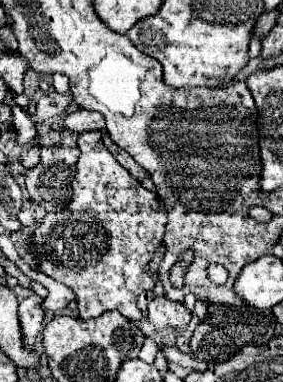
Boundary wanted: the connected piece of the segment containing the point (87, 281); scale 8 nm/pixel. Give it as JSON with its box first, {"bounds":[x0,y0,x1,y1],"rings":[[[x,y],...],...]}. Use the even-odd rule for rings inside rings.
{"bounds":[32,132,166,320],"rings":[[[82,132],[78,136],[78,150],[80,158],[76,162],[76,176],[72,182],[72,202],[66,210],[48,212],[32,236],[40,260],[38,270],[74,290],[80,304],[80,316],[84,320],[96,318],[106,310],[118,310],[130,320],[140,320],[144,314],[138,310],[136,298],[142,290],[154,288],[154,280],[144,274],[142,268],[152,260],[158,244],[164,238],[166,206],[162,204],[158,194],[146,190],[140,180],[132,178],[130,172],[122,164],[118,164],[118,160],[104,146],[102,132]]]}

